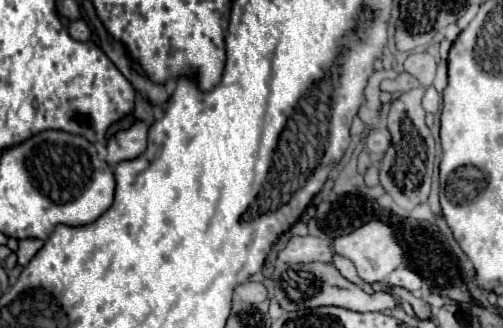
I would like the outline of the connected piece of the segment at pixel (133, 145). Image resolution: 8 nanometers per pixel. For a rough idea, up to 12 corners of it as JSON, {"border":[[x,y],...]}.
{"border":[[135,120],[107,142],[107,164],[139,156],[147,124]]}

